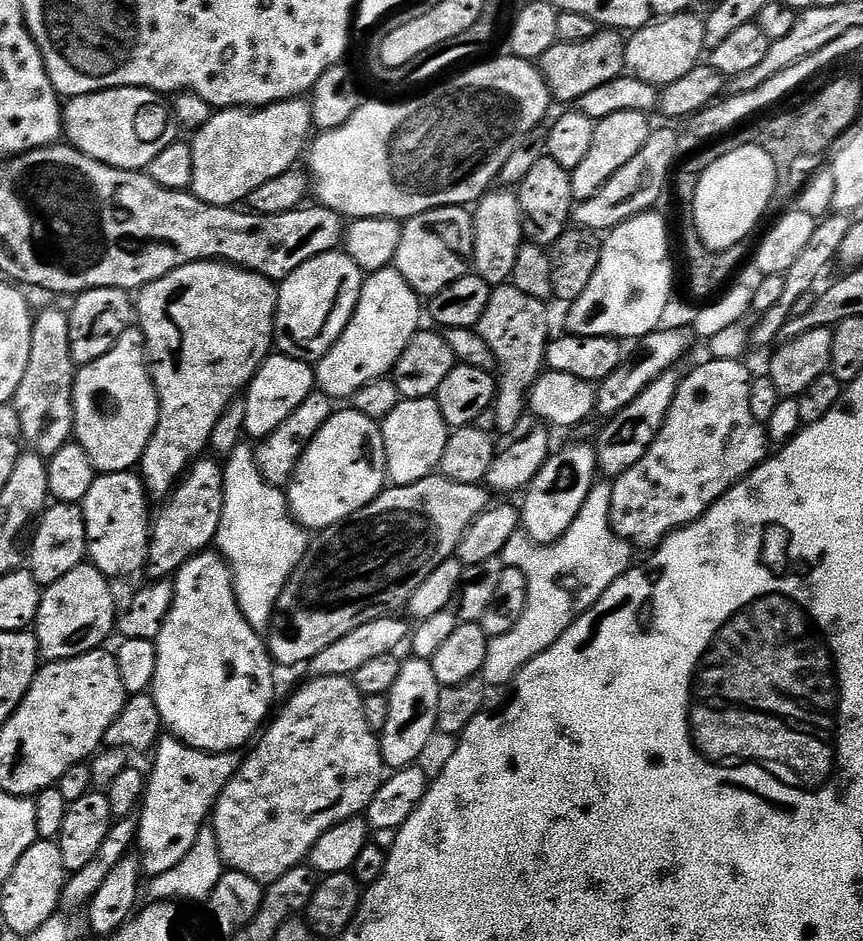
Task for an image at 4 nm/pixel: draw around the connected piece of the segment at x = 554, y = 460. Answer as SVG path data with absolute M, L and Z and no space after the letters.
M591 443L568 444L549 455L548 461L538 470L538 474L527 481L524 492L524 505L519 505L520 523L523 535L539 546L552 544L578 518L582 502L590 494L593 484L597 483L596 450Z

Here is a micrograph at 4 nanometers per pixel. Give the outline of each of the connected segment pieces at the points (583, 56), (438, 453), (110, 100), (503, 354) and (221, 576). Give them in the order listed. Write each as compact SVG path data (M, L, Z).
M598 30L594 38L582 42L557 42L550 46L550 50L540 56L538 67L548 84L551 99L561 100L568 106L571 100L572 103L579 102L582 94L590 94L590 90L598 90L598 86L606 86L606 82L621 79L626 72L625 58L625 37L616 30Z
M427 396L417 400L401 399L394 410L384 417L380 433L384 439L384 474L387 483L401 488L425 480L439 469L450 429L442 418L442 410L436 399Z
M107 88L101 92L91 92L85 96L73 96L62 108L62 132L67 143L77 148L84 156L108 164L111 168L144 170L173 143L173 109L166 103L165 97L149 88Z
M511 286L492 288L492 297L482 314L478 331L486 346L496 359L495 371L498 373L496 385L496 428L500 432L512 432L520 424L520 415L525 415L528 392L532 384L545 371L544 352L548 349L548 312L545 301L530 298L522 290Z
M205 550L199 552L196 556L192 556L174 573L174 583L171 585L170 591L172 594L172 605L168 607L168 612L164 616L163 622L160 623L160 631L155 633L154 636L156 665L154 666L154 676L150 689L154 706L158 708L161 725L163 725L171 735L175 736L177 740L181 740L186 746L196 748L200 752L236 752L240 750L240 747L242 747L252 735L255 737L257 733L265 727L266 721L273 711L272 699L276 696L276 680L272 677L274 661L268 654L261 633L246 622L246 618L242 614L239 606L236 605L236 595L232 590L232 574L227 564L224 562L223 556L212 550Z

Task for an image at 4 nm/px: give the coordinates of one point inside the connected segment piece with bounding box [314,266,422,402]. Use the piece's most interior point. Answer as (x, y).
(387, 316)

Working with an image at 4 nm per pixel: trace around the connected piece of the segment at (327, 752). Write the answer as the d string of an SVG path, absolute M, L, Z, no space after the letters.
M395 655L373 658L350 679L347 676L312 676L285 702L284 709L275 713L276 721L274 716L263 729L260 745L248 757L243 757L240 769L221 790L210 813L216 849L231 871L261 882L282 878L282 874L305 863L314 842L318 842L326 830L344 820L359 817L367 809L382 783L382 761L380 741L364 717L362 697L387 697L401 666L401 661L396 659Z

